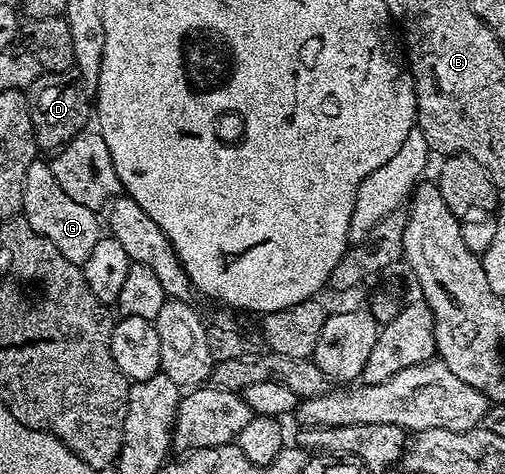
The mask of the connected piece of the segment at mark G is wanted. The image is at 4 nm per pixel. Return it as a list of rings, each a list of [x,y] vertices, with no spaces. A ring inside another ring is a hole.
[[[35,161],[27,169],[21,210],[31,229],[47,237],[47,241],[51,241],[51,245],[55,245],[55,249],[59,249],[59,253],[63,253],[63,257],[72,263],[84,265],[87,257],[91,257],[91,249],[95,249],[97,242],[103,238],[103,223],[97,220],[98,212],[71,201],[71,197],[59,189],[59,181],[55,181],[48,162]]]

